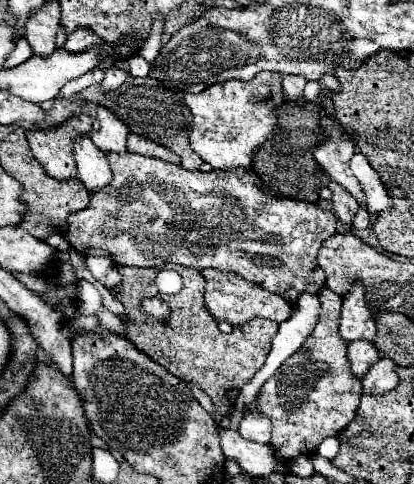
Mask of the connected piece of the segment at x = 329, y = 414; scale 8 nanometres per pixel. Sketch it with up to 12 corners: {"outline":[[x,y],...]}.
{"outline":[[341,298],[257,394],[283,460],[313,456],[361,402]]}

